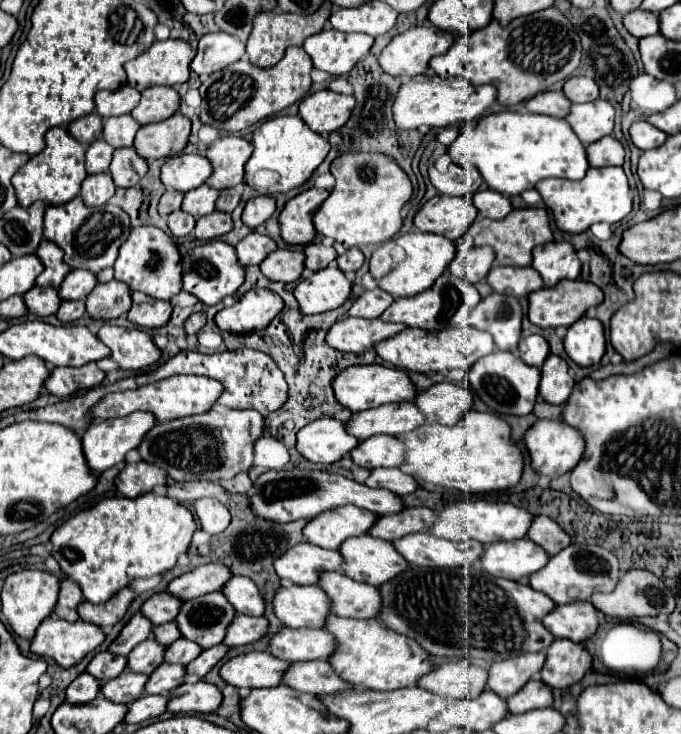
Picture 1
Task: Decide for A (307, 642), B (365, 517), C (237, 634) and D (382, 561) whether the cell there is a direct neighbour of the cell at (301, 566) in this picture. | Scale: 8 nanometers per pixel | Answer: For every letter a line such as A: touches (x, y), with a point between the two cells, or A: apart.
A: apart
B: touches (320, 547)
C: apart
D: touches (342, 558)

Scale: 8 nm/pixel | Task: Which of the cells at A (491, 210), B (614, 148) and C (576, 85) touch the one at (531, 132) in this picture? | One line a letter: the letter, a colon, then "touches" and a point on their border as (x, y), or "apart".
A: touches (501, 193)
B: touches (587, 157)
C: apart

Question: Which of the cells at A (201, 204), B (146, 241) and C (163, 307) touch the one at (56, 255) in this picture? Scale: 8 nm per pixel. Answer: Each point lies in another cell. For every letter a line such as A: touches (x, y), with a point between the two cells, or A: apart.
A: apart
B: apart
C: apart

